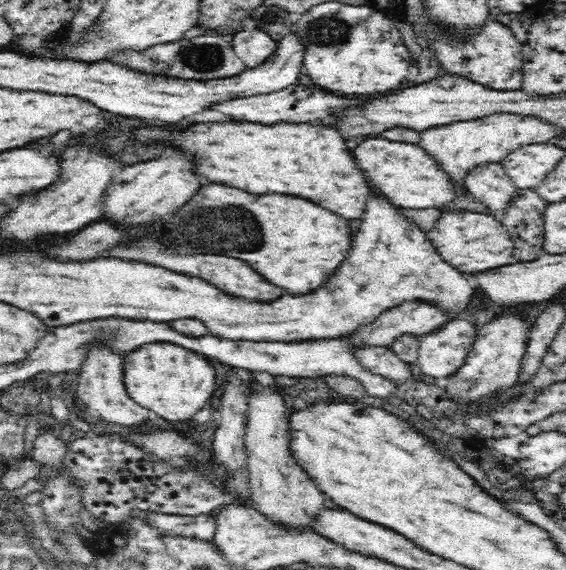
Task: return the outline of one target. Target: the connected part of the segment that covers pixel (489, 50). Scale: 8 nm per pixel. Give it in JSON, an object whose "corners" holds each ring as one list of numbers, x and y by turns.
{"corners":[[488,22,485,30,481,30,481,38,473,38,461,50,460,44,444,44,436,32,429,28,429,37,433,39,433,47,437,49,437,55,441,59,441,65,449,72,459,76,469,76,469,80,479,82,483,86,495,88,495,90,521,90,523,89,523,53,514,32,503,24]]}

